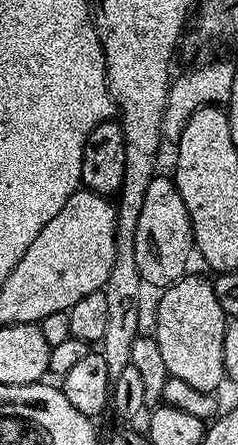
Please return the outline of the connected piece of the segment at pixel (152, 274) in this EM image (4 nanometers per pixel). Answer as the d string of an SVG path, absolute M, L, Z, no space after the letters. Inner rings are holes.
M157 176L146 188L146 200L142 204L142 216L138 216L138 232L134 236L134 260L138 260L141 283L167 288L189 269L188 257L194 254L192 225L182 204L175 181L171 177Z

